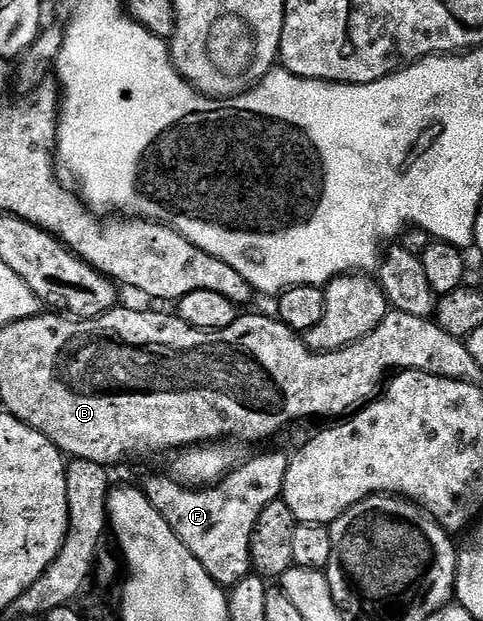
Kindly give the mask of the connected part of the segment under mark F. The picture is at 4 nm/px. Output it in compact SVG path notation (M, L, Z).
M260 453L248 462L237 464L211 487L189 487L179 485L171 476L148 477L142 482L150 503L170 523L174 535L190 547L190 551L206 567L206 571L221 587L237 585L252 569L250 539L258 523L258 515L270 507L270 503L281 500L286 483L286 471L290 457L284 453Z

